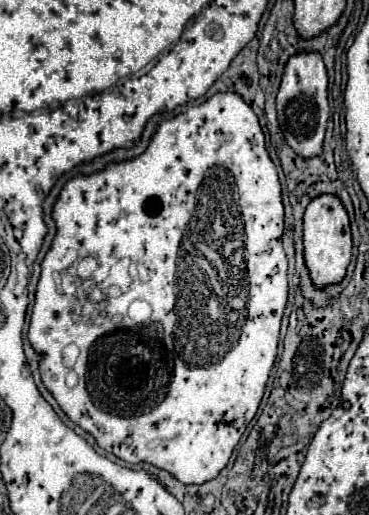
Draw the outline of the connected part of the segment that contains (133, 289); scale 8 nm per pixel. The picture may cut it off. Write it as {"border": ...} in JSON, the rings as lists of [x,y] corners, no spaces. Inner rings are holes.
{"border":[[[237,93],[213,95],[205,103],[187,109],[185,113],[177,115],[175,119],[159,123],[155,137],[151,139],[147,151],[141,157],[123,161],[123,163],[111,163],[105,171],[91,175],[91,177],[85,177],[85,175],[73,177],[63,187],[63,191],[53,207],[53,219],[57,223],[57,235],[55,235],[55,241],[41,265],[41,279],[37,285],[35,307],[33,307],[31,325],[29,325],[29,341],[35,347],[35,351],[41,355],[39,369],[41,369],[41,379],[43,379],[45,387],[53,393],[55,401],[59,403],[59,407],[67,413],[67,417],[71,421],[75,421],[79,427],[83,427],[87,433],[91,433],[105,451],[117,455],[119,459],[123,459],[127,463],[151,463],[155,467],[169,471],[173,477],[177,477],[185,485],[189,485],[189,483],[201,485],[205,481],[211,481],[229,463],[229,457],[243,435],[237,429],[225,427],[223,421],[233,421],[237,417],[245,417],[245,421],[249,423],[259,409],[271,367],[275,365],[279,327],[281,327],[281,317],[283,317],[283,311],[287,305],[287,257],[281,247],[281,235],[283,235],[281,185],[279,185],[277,169],[265,149],[265,135],[259,127],[257,115]],[[123,257],[129,259],[127,273],[129,273],[131,283],[127,287],[107,285],[105,281],[109,277],[109,269]],[[115,317],[119,317],[121,321],[113,323]],[[133,321],[139,325],[143,325],[147,321],[161,323],[159,331],[163,331],[163,337],[157,331],[157,337],[155,337],[157,347],[151,347],[149,355],[143,355],[143,357],[119,355],[119,359],[117,357],[103,359],[105,351],[111,351],[117,347],[117,339],[113,339],[115,329],[119,329],[119,327],[129,329],[129,327],[133,327]],[[69,367],[73,367],[75,373],[67,376]]]}

